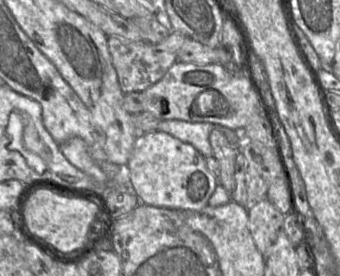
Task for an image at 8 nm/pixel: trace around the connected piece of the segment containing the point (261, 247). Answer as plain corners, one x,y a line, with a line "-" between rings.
265,199
248,210
248,219
256,247
262,254
266,254
282,229
285,214

